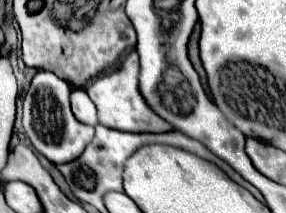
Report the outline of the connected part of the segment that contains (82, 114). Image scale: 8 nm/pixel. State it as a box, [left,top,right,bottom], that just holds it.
[70,88,98,126]

